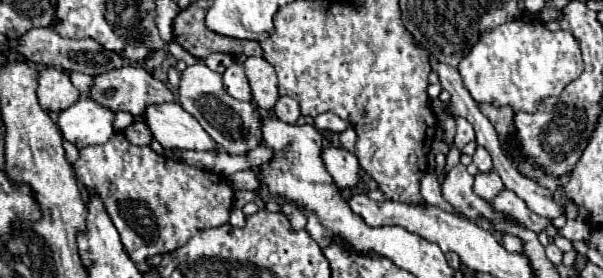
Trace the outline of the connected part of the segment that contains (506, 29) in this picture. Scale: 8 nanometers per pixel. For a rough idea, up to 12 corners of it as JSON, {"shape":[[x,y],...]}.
{"shape":[[495,27],[459,65],[477,103],[535,113],[581,75],[573,33]]}

